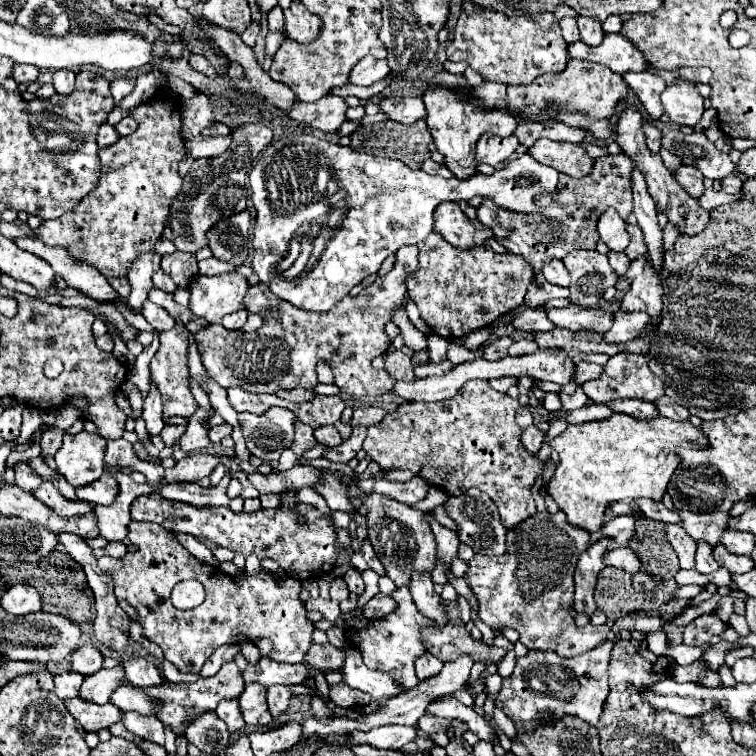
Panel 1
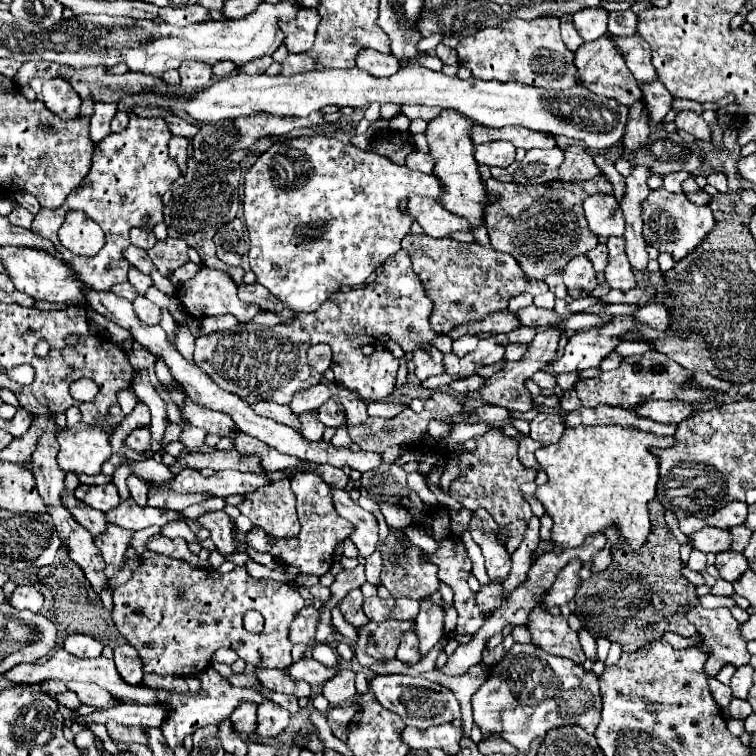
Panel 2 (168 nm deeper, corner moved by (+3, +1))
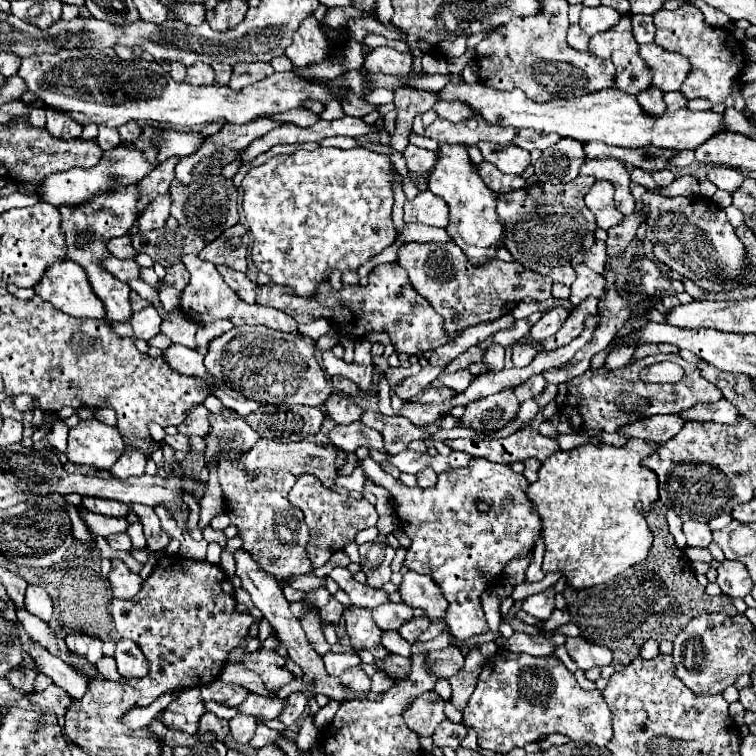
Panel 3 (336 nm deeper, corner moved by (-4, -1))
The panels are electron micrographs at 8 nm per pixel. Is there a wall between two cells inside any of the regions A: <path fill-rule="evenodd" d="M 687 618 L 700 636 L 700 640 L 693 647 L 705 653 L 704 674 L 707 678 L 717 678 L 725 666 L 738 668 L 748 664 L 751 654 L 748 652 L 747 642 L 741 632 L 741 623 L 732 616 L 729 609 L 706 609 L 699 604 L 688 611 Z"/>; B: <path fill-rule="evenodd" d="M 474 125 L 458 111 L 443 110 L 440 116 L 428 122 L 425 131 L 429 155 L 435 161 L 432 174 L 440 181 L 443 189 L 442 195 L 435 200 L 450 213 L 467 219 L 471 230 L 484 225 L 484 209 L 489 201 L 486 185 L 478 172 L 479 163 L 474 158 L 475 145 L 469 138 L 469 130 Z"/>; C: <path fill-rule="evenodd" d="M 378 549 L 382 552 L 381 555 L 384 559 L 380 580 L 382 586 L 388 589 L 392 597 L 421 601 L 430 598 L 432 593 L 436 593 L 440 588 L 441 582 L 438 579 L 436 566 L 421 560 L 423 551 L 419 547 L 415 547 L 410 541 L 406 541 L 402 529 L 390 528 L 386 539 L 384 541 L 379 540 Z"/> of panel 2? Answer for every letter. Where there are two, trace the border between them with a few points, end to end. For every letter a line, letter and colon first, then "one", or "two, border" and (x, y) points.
A: one
B: one
C: one

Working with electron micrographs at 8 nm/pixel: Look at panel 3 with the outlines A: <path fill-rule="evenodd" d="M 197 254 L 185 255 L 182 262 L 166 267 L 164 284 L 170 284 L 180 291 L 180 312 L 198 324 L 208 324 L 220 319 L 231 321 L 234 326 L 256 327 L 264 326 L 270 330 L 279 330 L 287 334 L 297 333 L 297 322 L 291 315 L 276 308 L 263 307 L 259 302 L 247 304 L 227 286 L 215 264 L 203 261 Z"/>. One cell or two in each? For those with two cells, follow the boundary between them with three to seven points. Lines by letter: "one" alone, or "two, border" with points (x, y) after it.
A: two, border (182, 261), (189, 274), (189, 279), (184, 289), (180, 292)

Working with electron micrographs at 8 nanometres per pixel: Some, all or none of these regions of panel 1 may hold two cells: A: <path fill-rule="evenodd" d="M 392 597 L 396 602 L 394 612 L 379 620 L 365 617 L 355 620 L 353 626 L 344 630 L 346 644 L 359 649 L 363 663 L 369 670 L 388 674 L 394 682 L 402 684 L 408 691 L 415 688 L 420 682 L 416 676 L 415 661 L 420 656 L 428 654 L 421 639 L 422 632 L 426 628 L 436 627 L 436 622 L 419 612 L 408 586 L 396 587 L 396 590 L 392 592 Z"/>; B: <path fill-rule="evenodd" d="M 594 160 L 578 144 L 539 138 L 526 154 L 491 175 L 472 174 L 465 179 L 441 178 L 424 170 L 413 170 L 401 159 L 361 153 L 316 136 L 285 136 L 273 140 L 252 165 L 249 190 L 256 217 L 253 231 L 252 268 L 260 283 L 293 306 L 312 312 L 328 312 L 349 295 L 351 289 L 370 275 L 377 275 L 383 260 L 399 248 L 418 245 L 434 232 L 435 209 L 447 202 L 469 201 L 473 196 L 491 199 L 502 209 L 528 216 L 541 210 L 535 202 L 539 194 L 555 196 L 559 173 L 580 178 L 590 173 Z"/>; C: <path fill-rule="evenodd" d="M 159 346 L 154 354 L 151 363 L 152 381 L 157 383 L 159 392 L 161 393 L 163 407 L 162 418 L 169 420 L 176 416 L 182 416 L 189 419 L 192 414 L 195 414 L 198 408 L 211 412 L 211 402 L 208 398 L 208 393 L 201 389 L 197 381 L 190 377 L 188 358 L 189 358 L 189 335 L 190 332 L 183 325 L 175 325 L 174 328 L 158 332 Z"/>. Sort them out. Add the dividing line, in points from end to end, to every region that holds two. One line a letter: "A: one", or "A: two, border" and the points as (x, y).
A: one
B: two, border (527, 153), (539, 162), (551, 165), (560, 172)
C: two, border (189, 376), (190, 392), (199, 407)

